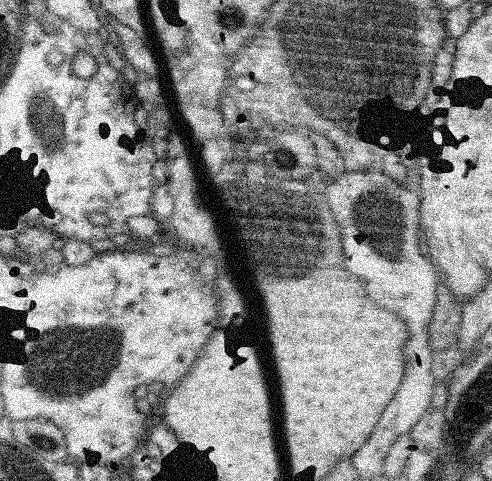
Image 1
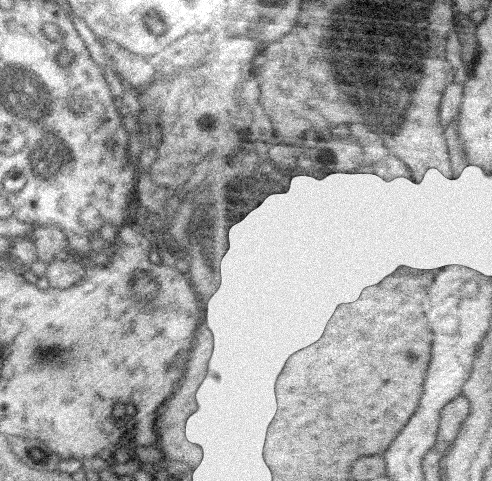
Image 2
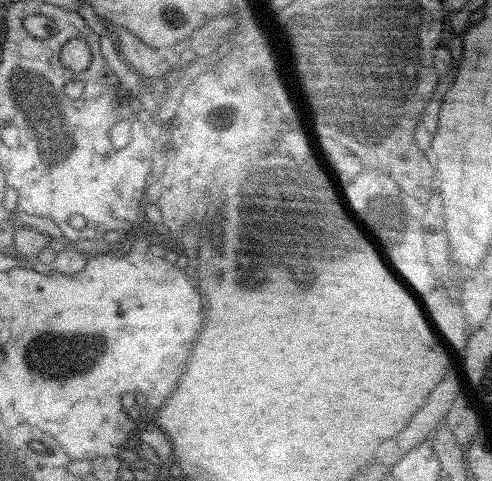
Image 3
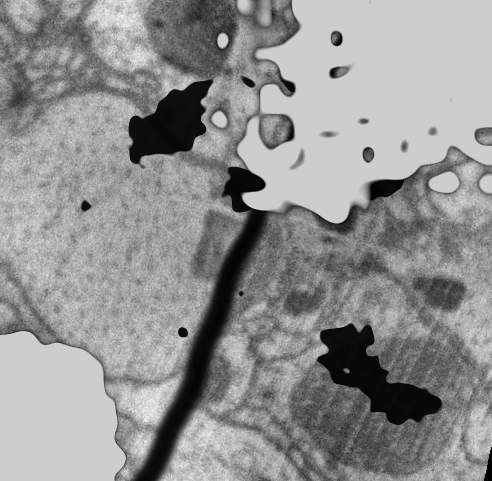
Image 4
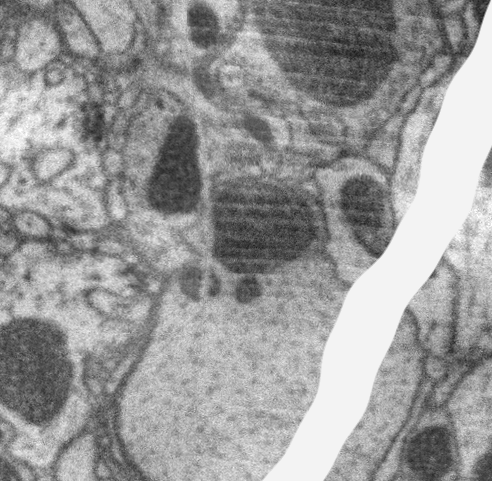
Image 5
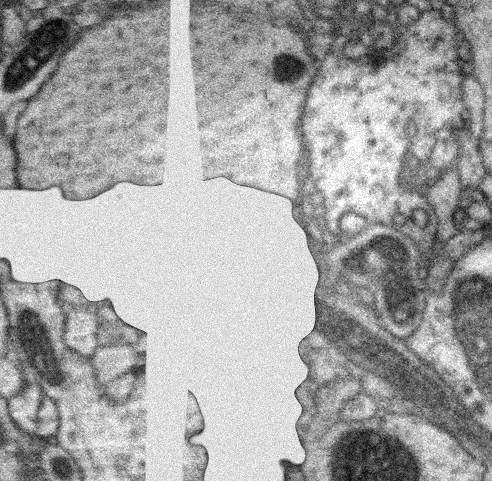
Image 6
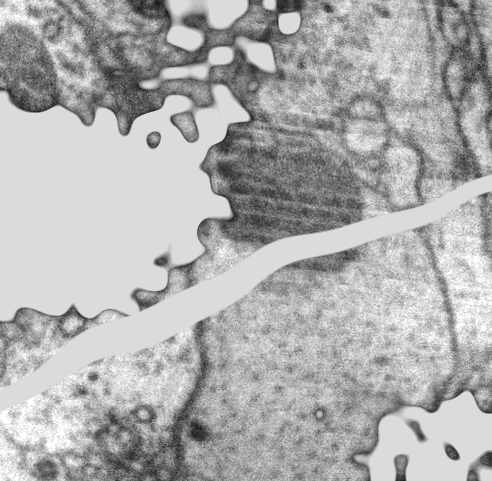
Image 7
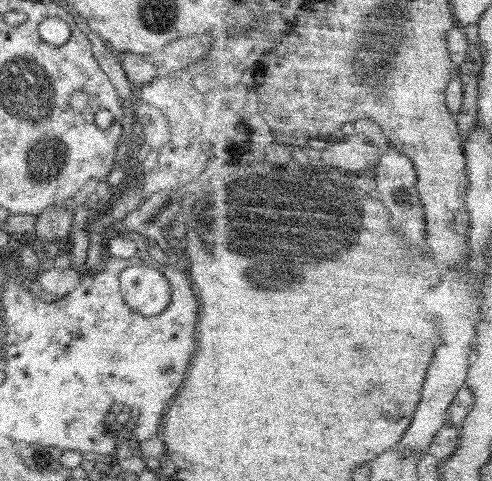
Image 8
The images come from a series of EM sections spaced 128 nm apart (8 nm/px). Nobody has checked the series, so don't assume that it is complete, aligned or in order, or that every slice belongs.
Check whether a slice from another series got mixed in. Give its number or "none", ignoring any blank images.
none

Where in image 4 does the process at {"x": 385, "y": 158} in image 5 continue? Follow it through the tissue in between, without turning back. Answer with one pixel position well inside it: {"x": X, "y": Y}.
{"x": 254, "y": 419}

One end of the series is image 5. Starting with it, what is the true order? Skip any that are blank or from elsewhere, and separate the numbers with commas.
5, 4, 1, 3, 2, 8, 7, 6

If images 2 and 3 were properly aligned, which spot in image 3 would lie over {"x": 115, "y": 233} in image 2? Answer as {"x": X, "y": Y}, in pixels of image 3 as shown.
{"x": 124, "y": 228}

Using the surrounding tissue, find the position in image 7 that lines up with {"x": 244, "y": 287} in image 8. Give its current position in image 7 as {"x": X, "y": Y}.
{"x": 249, "y": 300}

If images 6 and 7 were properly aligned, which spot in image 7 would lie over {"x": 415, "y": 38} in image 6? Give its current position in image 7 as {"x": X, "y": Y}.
{"x": 62, "y": 425}

